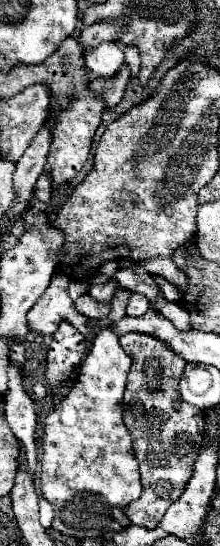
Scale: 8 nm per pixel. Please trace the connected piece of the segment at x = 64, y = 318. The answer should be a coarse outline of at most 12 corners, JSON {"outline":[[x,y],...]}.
{"outline":[[54,274],[28,314],[38,334],[54,334],[72,324],[88,340],[104,326],[90,328],[68,296],[70,278]]}

